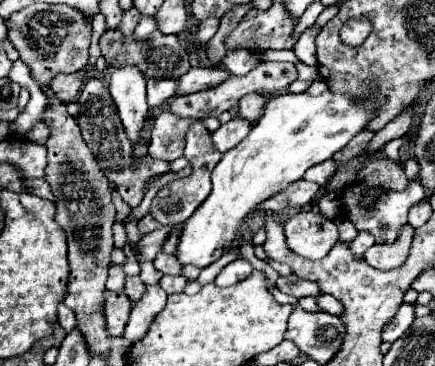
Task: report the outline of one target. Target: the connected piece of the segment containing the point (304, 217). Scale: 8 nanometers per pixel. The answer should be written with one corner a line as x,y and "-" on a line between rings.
299,211
285,223
285,237
291,251
317,261
339,241
337,225
317,211

